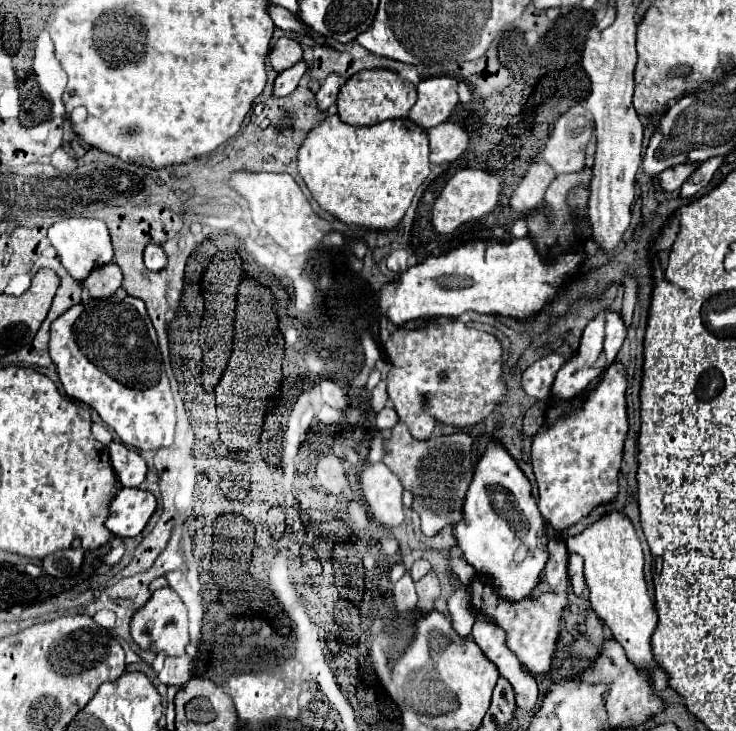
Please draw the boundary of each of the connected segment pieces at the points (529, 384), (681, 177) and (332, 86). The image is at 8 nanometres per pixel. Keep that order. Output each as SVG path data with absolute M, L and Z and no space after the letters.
M551 353L547 357L541 357L535 363L531 363L523 371L523 381L521 381L523 391L537 401L547 399L551 395L551 385L553 385L555 373L561 369L561 365L565 361L567 361L565 357Z
M683 163L683 165L675 165L671 169L665 169L663 173L659 173L659 185L663 191L675 191L683 185L683 181L689 179L689 175L697 169L697 165L691 163Z
M329 75L329 77L325 79L325 83L321 85L319 93L315 95L315 99L317 99L317 109L319 109L319 111L327 111L331 105L335 105L339 87L341 87L341 77L339 77L339 75Z

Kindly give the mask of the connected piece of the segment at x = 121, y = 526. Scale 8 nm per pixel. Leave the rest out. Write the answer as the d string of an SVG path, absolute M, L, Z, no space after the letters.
M121 489L111 503L111 513L105 527L119 537L135 537L145 529L155 507L157 501L151 491Z

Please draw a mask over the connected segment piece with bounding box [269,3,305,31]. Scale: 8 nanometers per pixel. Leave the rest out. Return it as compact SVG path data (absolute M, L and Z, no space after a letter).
M269 3L269 17L275 23L275 27L283 29L283 31L301 31L305 25L301 21L297 21L297 17L293 13L289 13L287 9Z

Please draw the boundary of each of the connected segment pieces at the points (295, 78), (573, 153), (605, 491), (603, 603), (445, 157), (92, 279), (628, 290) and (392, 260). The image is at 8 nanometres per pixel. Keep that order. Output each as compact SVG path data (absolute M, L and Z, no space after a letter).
M305 61L295 63L289 71L281 71L281 73L277 75L277 79L275 79L275 89L273 89L273 95L277 95L277 97L285 97L285 95L293 93L293 91L295 91L295 87L299 85L301 77L305 75L305 71L307 71Z
M575 105L565 111L545 143L543 159L555 173L577 173L585 163L585 147L593 135L593 115Z
M613 363L601 377L601 383L589 393L581 409L561 419L561 411L571 401L557 403L547 411L553 425L533 437L531 465L539 487L539 511L555 531L565 531L585 519L595 507L617 499L617 475L627 437L627 369Z
M609 513L581 535L573 537L567 547L585 559L585 581L591 591L591 605L599 619L611 629L613 637L625 649L627 657L653 679L657 691L667 689L667 677L651 653L651 635L657 625L657 611L649 599L643 577L643 549L631 521L623 513Z
M441 123L427 131L431 163L453 163L469 145L469 135L457 123Z
M109 263L109 265L95 269L87 277L85 287L87 287L91 299L107 299L107 297L115 295L115 291L121 287L121 281L123 281L121 269L115 263Z
M626 277L623 283L624 296L621 308L624 323L629 327L633 320L635 305L637 302L637 282L635 278Z
M403 249L393 251L393 253L387 257L387 267L389 267L389 271L393 271L393 273L403 273L403 271L407 269L407 257L409 257L409 253L403 251Z

